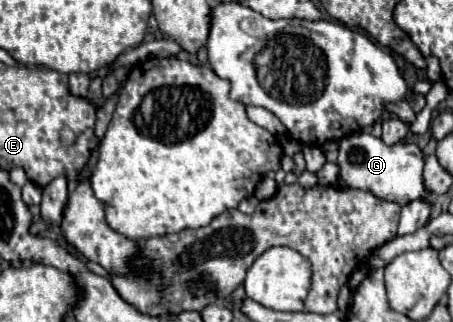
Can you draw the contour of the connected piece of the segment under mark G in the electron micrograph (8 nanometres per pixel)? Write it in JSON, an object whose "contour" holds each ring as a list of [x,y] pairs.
{"contour":[[[356,132],[340,140],[338,168],[340,168],[340,178],[350,188],[368,190],[382,200],[398,202],[404,206],[416,198],[428,196],[424,188],[424,180],[422,180],[424,158],[422,158],[422,150],[416,144],[398,142],[394,146],[388,146],[380,138],[368,132]]]}

